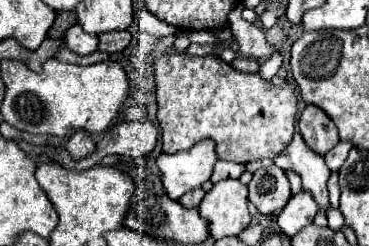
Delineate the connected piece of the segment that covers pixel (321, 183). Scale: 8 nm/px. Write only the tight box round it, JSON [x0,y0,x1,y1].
[275,133,331,213]

